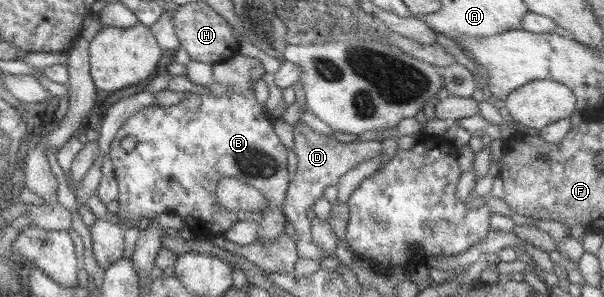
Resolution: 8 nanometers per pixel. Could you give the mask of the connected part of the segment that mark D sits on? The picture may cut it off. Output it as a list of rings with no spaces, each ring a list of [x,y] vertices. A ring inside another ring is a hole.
[[[297,122],[293,127],[293,151],[297,158],[297,166],[290,174],[289,183],[281,202],[283,217],[291,223],[296,235],[297,253],[299,257],[320,261],[329,256],[323,256],[321,249],[315,247],[315,241],[311,241],[310,221],[305,213],[315,203],[316,199],[322,197],[323,189],[329,185],[335,185],[339,177],[348,169],[353,169],[361,161],[367,161],[382,153],[379,140],[353,141],[341,143],[334,137],[313,132],[305,124]]]

